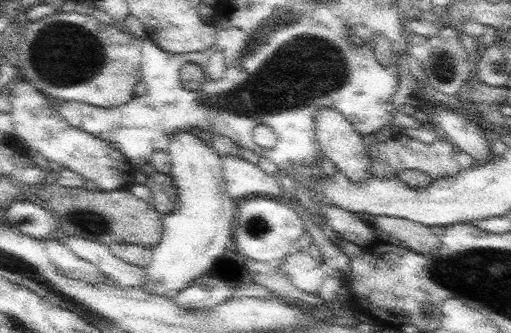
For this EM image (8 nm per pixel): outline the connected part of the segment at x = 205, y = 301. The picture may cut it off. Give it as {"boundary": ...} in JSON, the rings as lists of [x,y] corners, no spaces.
{"boundary":[[[203,275],[199,279],[195,279],[193,285],[189,285],[187,288],[179,291],[177,297],[174,298],[175,302],[177,302],[179,306],[183,306],[184,309],[187,308],[187,310],[209,310],[209,308],[215,308],[215,306],[223,304],[225,300],[231,298],[233,290],[227,288],[222,280],[217,280],[217,276],[222,275]]]}

